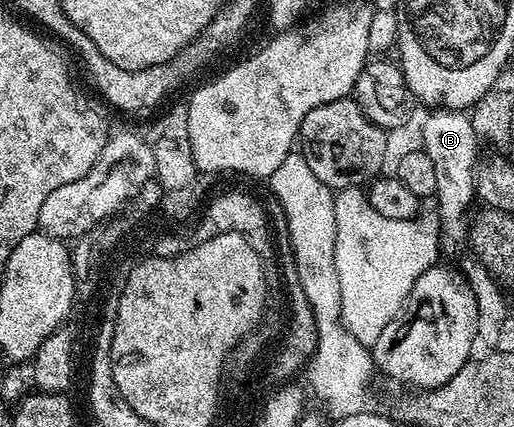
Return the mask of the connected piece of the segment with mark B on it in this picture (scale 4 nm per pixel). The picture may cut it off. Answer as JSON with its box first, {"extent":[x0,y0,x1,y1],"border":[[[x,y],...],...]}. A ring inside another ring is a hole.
{"extent":[421,109,481,239],"border":[[[435,109],[432,115],[423,119],[423,143],[421,149],[433,161],[433,169],[437,169],[437,185],[435,195],[439,199],[438,222],[444,236],[455,239],[465,231],[467,210],[471,202],[476,202],[475,165],[481,158],[481,142],[475,136],[471,116],[463,109]]]}

